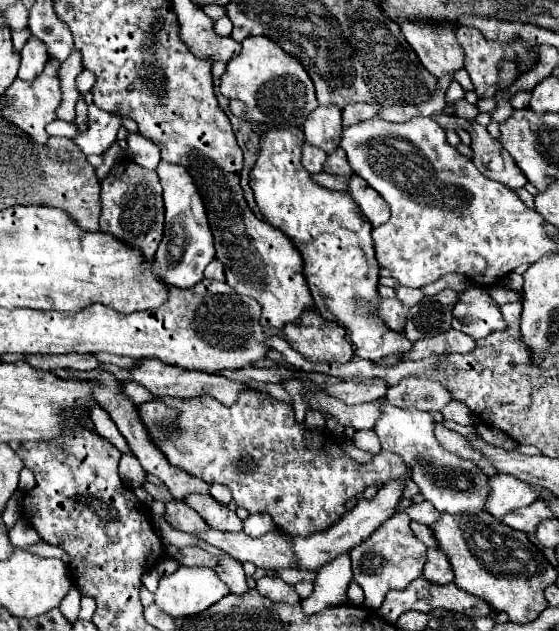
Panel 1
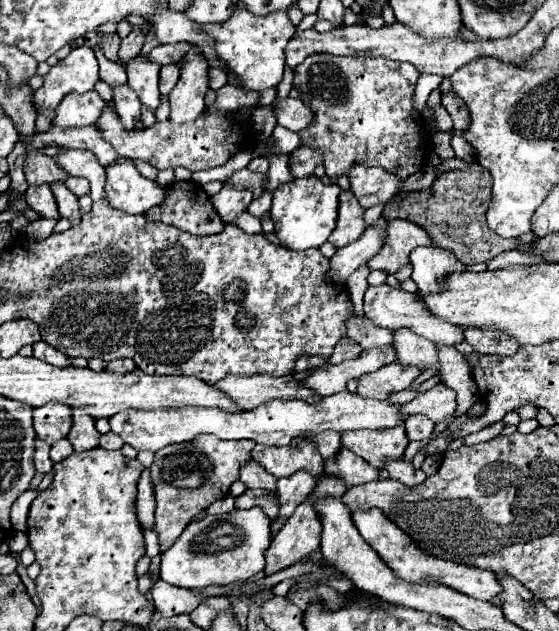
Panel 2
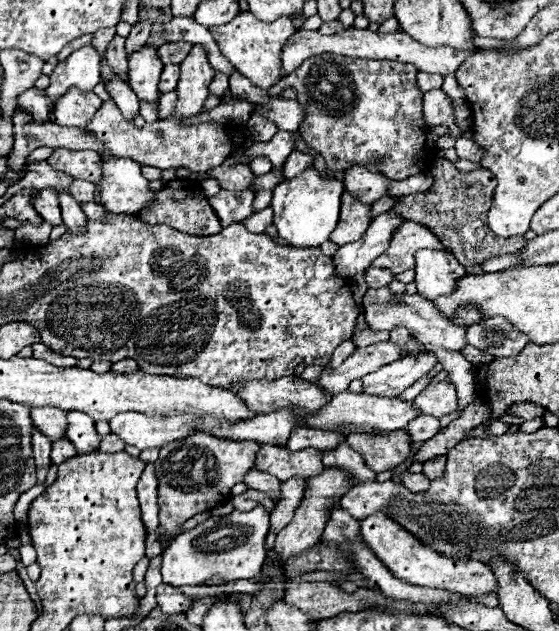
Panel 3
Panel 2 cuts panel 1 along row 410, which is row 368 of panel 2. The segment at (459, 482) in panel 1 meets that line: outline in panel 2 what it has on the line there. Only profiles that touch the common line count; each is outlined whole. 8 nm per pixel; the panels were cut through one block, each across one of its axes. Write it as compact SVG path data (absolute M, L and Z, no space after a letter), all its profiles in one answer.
M398 362L382 366L380 370L358 378L358 396L388 400L392 394L406 390L418 376L422 374L420 368L410 368Z

